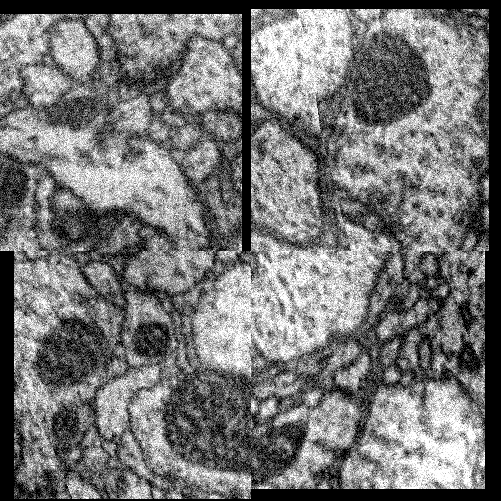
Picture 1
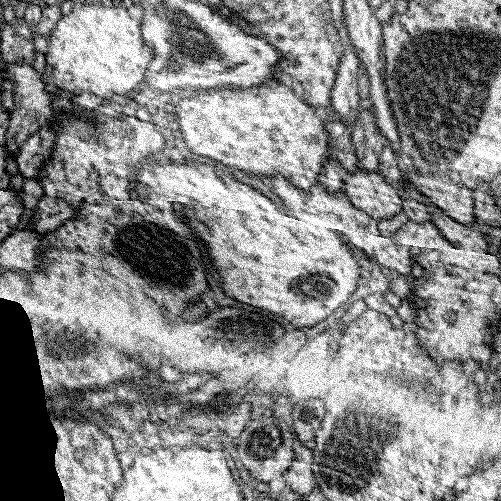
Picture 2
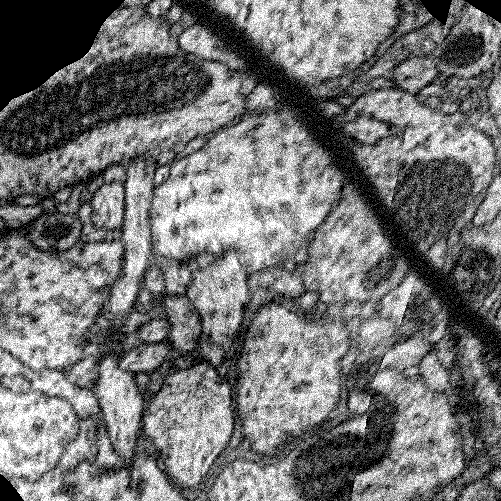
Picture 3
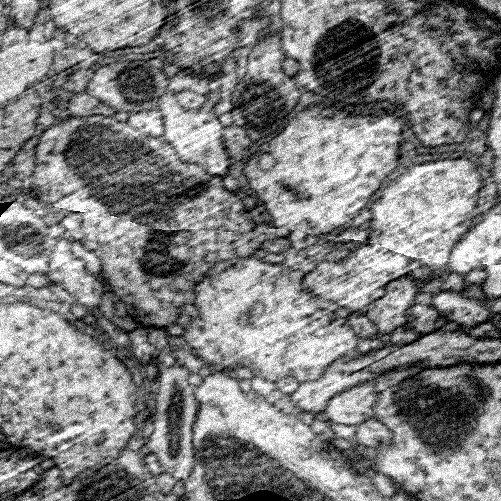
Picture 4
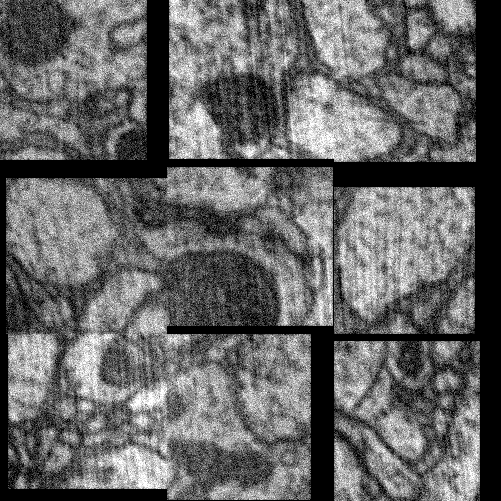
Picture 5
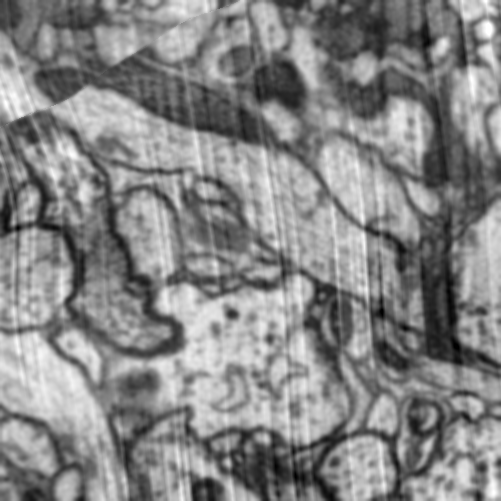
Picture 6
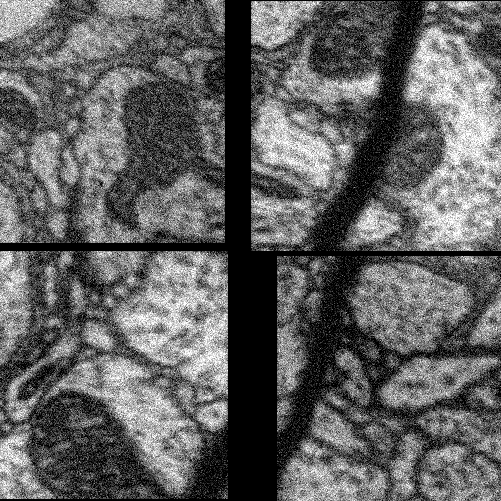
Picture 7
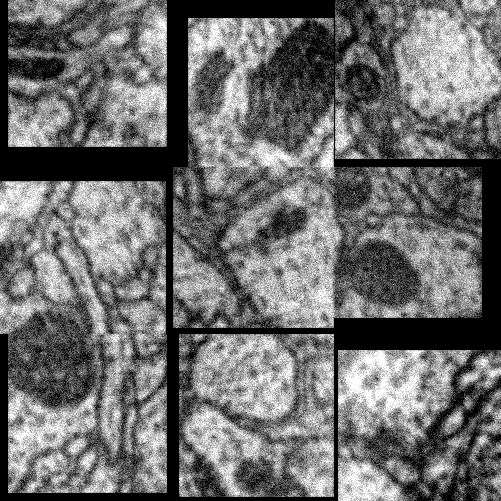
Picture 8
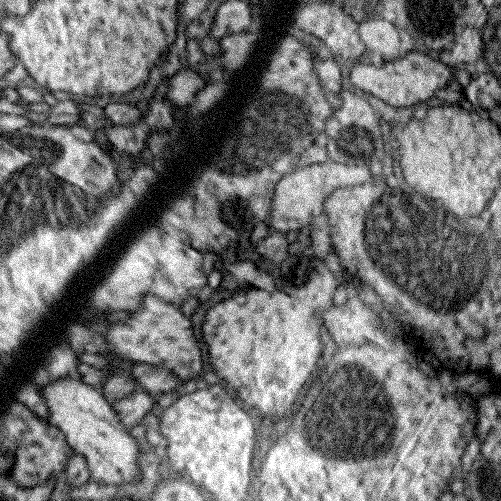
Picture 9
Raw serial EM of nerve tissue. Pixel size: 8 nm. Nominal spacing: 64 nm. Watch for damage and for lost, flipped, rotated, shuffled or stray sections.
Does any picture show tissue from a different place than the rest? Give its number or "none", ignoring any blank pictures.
6

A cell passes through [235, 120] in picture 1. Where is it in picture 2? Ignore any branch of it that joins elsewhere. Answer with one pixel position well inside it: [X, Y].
[378, 199]

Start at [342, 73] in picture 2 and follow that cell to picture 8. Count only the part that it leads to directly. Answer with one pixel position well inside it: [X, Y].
[151, 377]

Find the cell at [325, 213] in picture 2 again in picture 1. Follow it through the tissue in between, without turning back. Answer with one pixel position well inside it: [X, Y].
[207, 83]

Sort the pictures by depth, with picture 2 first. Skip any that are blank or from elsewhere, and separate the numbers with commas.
2, 8, 4, 7, 3, 5, 9, 1

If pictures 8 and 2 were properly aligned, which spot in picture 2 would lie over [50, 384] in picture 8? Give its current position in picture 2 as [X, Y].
[438, 53]

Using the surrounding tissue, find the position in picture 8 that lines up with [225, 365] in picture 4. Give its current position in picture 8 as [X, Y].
[81, 114]

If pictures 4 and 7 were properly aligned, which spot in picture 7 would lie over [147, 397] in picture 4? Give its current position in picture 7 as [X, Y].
[32, 348]

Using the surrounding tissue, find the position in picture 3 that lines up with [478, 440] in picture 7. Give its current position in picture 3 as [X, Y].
[74, 455]

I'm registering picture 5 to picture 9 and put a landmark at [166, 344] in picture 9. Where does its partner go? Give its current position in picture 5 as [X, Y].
[426, 105]

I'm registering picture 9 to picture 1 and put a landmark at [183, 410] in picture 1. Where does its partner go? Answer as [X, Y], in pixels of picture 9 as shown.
[382, 220]

